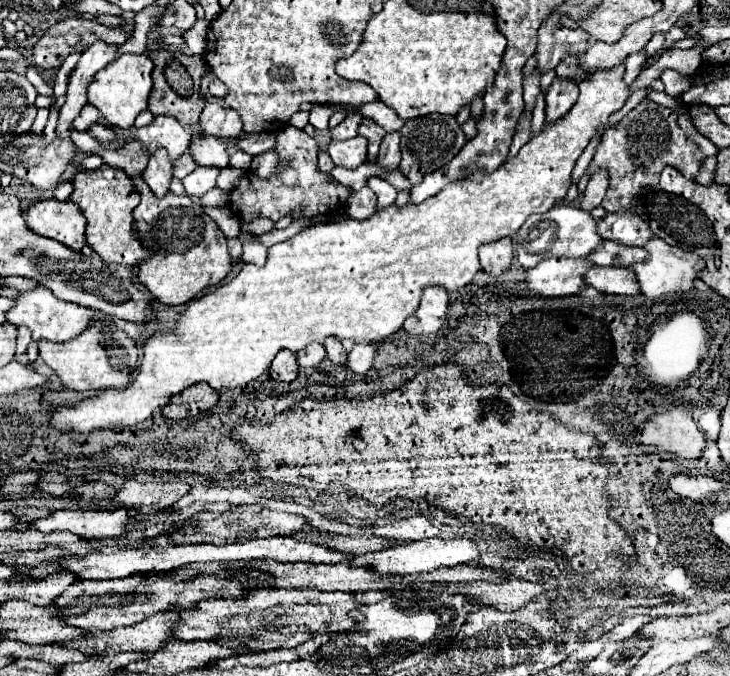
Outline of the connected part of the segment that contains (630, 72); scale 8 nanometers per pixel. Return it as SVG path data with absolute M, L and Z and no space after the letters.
M644 52L630 54L630 56L624 60L624 66L626 66L626 72L624 72L624 82L626 82L626 84L632 84L632 82L636 80L636 76L638 76L638 74L640 74L640 70L642 70L644 60L646 60Z

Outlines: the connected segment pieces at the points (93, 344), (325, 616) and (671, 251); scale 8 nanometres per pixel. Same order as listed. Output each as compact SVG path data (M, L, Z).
M96 320L82 334L68 342L38 342L40 358L56 372L70 390L108 390L128 386L132 370L138 366L138 348L134 340L112 320Z
M262 588L252 594L248 594L242 602L234 602L232 598L212 598L206 600L190 610L178 610L182 622L172 630L174 638L178 640L218 640L224 646L240 648L250 646L252 650L276 650L276 648L294 648L318 634L324 632L342 632L342 630L354 630L358 622L350 616L354 608L362 608L362 594L348 594L348 592L322 592L314 588L302 588L302 590L282 590L282 588Z
M650 238L648 244L644 244L642 248L648 252L646 260L630 264L630 270L636 274L638 286L644 296L660 298L660 296L666 296L666 294L672 294L678 290L692 288L692 280L698 278L698 270L702 270L702 258L698 258L696 254L686 252L682 248L670 246L662 238Z

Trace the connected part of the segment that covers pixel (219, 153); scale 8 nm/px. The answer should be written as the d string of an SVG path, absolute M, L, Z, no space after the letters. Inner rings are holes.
M194 136L190 142L190 154L194 156L196 164L210 164L218 168L228 166L228 152L224 148L224 142L214 136Z

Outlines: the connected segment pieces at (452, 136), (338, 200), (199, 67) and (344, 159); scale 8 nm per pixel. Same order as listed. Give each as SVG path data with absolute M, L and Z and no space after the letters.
M428 114L422 118L412 118L406 120L402 126L402 160L400 160L400 170L406 174L406 178L412 184L418 184L422 180L422 174L426 170L434 170L434 166L444 166L458 154L458 150L466 144L466 136L456 120L456 116L446 116L446 114Z
M290 124L278 130L276 152L282 158L282 168L278 174L270 180L260 180L256 174L246 172L238 188L230 192L230 208L242 222L252 222L258 218L270 218L272 222L278 222L286 214L294 218L330 216L346 206L346 200L354 194L354 190L330 178L320 180L316 160L310 160L310 154L304 152L304 136L308 136L304 130L298 130Z
M178 54L176 58L184 64L184 68L188 70L188 74L192 76L194 84L198 84L198 82L202 80L202 74L208 70L206 64L204 64L204 60L202 60L202 56L186 56L186 54Z
M354 136L350 140L330 140L328 154L336 166L354 170L366 160L366 138Z

